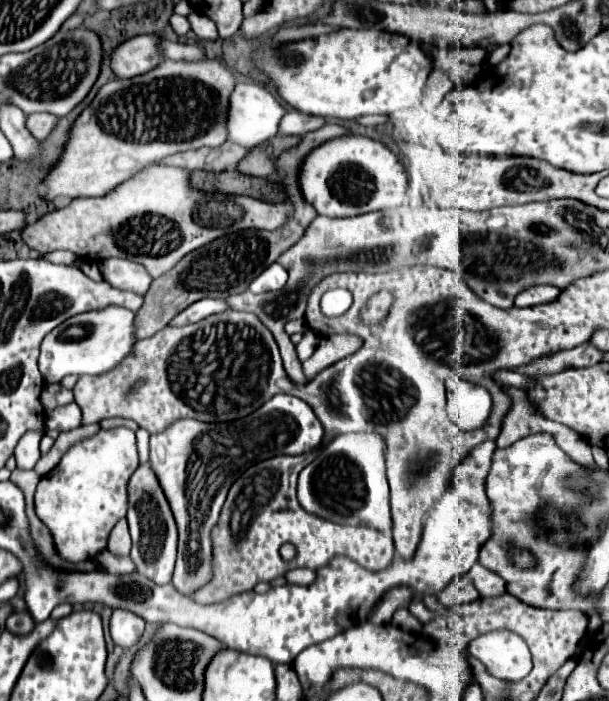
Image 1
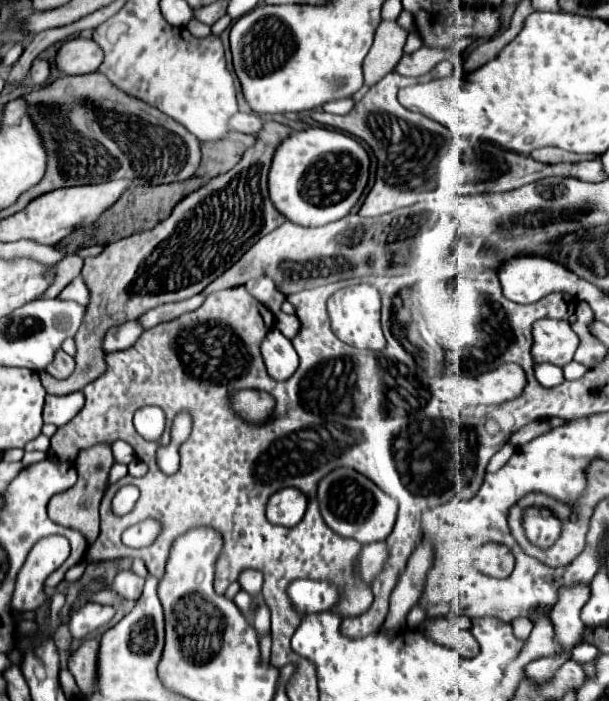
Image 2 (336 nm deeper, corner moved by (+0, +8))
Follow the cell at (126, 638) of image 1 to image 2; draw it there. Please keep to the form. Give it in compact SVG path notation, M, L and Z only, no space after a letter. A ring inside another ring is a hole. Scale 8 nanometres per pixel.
M122 570L116 574L112 588L128 600L138 600L142 594L142 588L144 588L144 578L134 574L132 570Z

